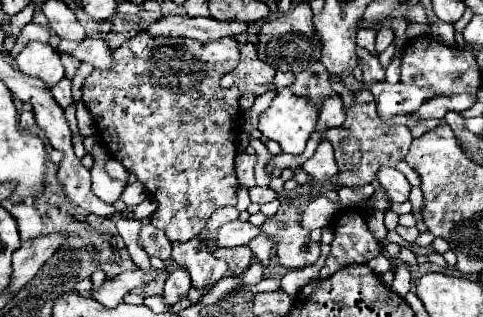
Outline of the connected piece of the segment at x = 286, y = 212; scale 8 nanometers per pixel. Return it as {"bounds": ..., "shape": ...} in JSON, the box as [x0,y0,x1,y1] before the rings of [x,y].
{"bounds":[261,198,319,268],"shape":[[[279,198],[279,212],[261,226],[275,240],[275,254],[285,268],[305,268],[319,260],[319,244],[311,242],[309,232],[299,224],[299,206],[289,198]]]}

